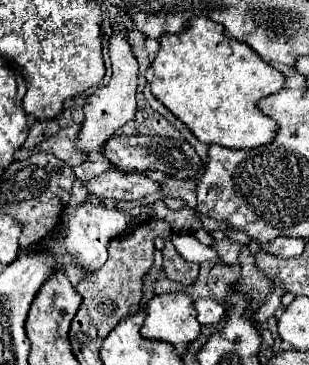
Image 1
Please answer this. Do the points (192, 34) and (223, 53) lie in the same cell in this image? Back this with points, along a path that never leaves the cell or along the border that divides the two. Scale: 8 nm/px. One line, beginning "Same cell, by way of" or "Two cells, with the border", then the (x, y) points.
Same cell, by way of (207, 52)

